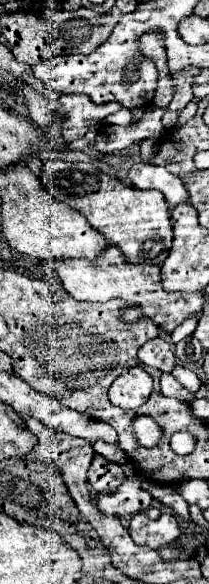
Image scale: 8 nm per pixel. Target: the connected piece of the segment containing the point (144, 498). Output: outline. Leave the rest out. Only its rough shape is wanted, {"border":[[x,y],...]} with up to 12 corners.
{"border":[[126,478],[96,500],[100,512],[134,516],[152,496],[138,478]]}

